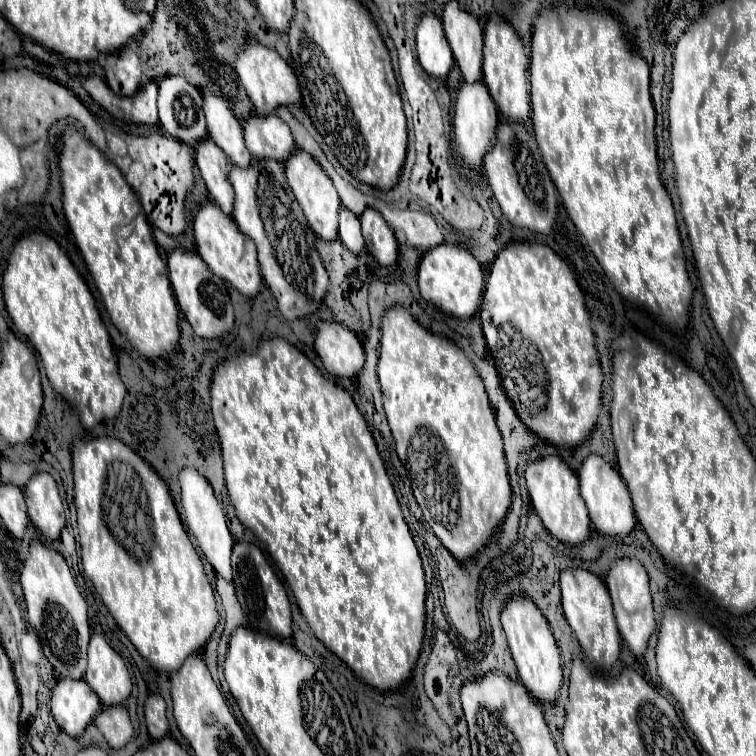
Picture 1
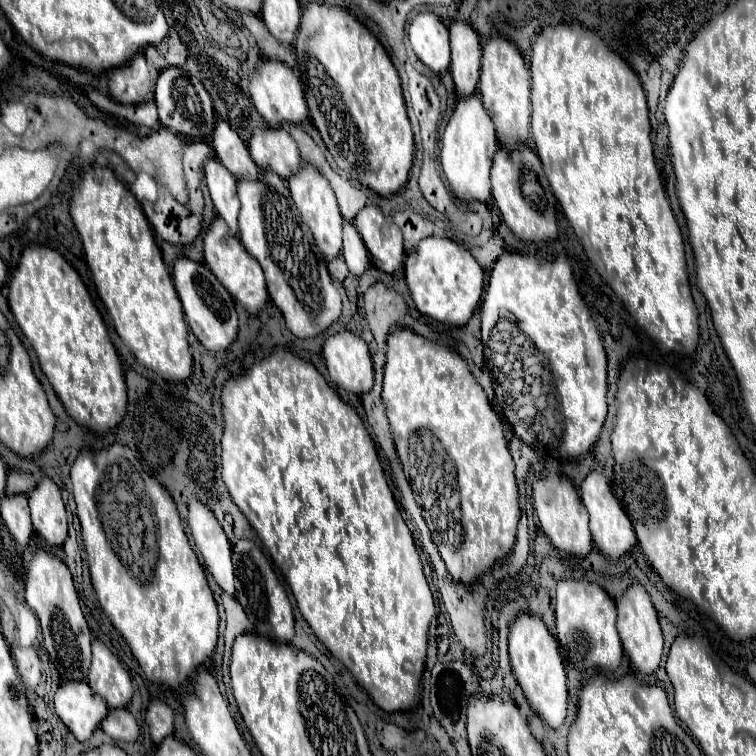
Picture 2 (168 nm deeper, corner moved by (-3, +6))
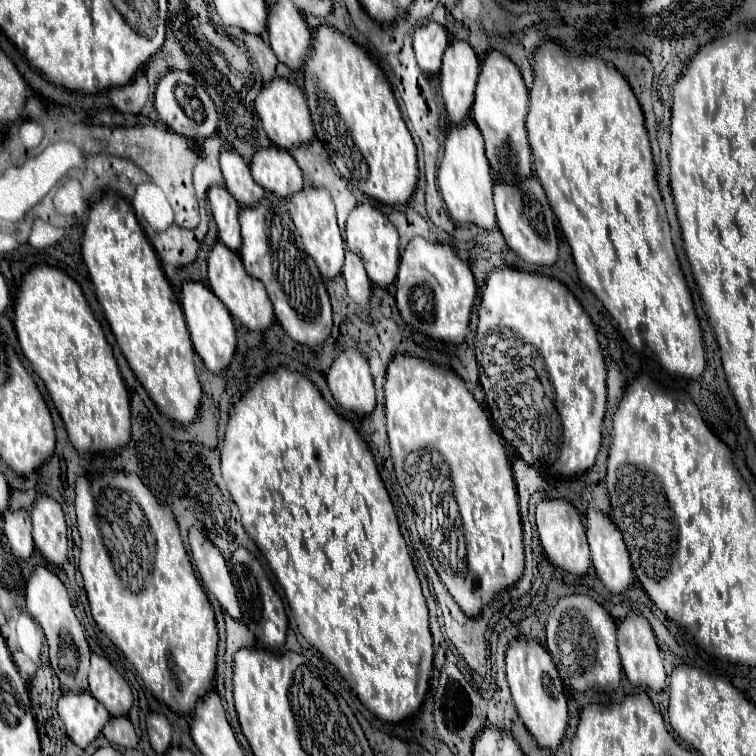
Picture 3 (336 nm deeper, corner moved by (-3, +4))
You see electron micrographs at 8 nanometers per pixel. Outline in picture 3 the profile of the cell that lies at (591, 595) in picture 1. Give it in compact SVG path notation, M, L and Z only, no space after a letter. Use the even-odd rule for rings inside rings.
M563 595L557 599L547 619L547 651L561 679L575 691L589 691L593 687L613 691L621 681L615 619L589 595Z

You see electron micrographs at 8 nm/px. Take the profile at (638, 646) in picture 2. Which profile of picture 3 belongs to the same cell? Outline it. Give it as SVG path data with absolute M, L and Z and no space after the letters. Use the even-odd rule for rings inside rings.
M631 613L623 621L619 621L617 637L619 637L621 665L623 665L627 679L631 681L631 685L645 685L653 691L661 691L665 687L667 675L663 669L663 659L661 659L661 651L657 645L657 637L655 637L649 621L639 613Z

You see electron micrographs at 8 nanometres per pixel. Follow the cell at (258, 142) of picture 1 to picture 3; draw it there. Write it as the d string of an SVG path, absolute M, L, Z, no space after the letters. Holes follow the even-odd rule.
M275 145L259 149L253 155L251 173L263 189L279 197L289 197L303 187L303 175L293 155Z

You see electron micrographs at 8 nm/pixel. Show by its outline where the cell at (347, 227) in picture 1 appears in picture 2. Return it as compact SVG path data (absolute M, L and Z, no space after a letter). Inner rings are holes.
M345 221L343 223L343 249L341 249L341 257L345 259L349 271L359 279L363 275L363 271L369 265L369 253L363 245L361 235L353 229L353 223Z

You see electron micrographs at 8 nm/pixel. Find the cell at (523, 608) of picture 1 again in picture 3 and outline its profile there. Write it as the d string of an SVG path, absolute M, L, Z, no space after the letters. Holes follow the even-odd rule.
M517 637L515 641L511 641L507 645L507 681L515 707L529 733L537 739L541 747L555 749L565 735L569 715L563 683L549 651L539 641L531 641L527 637Z

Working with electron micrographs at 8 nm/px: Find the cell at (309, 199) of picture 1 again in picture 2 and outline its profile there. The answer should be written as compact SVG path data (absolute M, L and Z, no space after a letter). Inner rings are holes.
M303 163L301 171L289 179L289 191L291 191L291 199L297 207L297 211L301 213L301 217L305 217L305 223L309 225L309 231L313 233L315 245L321 251L321 255L327 261L339 257L343 219L341 219L341 213L339 213L335 193L331 189L331 185L325 181L325 177L321 177L321 173L317 173L317 169L313 169L313 165Z

